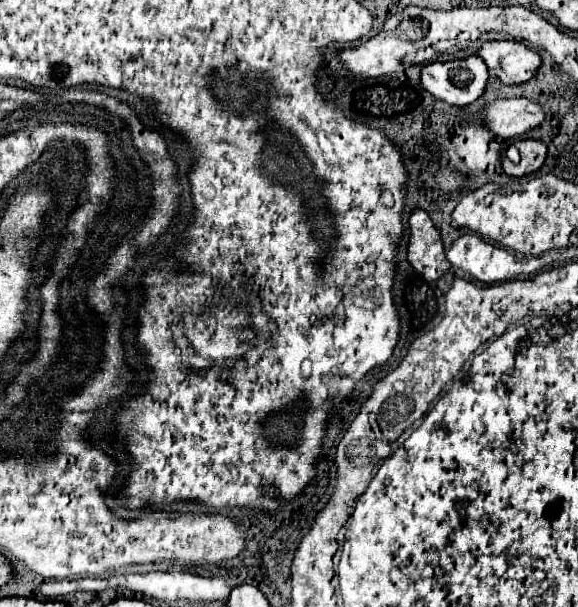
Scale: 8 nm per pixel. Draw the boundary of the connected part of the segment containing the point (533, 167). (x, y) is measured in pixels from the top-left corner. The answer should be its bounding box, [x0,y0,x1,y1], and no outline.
[501,138,546,176]

